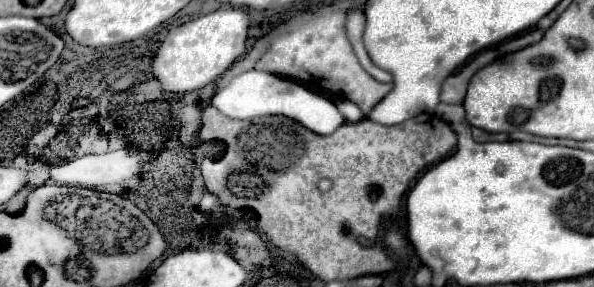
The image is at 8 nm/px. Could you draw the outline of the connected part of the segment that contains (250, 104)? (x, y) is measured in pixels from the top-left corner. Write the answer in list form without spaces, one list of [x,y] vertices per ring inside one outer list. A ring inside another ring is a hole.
[[[256,69],[246,71],[246,73],[238,75],[236,79],[232,79],[228,87],[224,87],[220,93],[216,93],[212,97],[212,105],[230,119],[254,119],[254,117],[262,117],[262,115],[284,115],[284,117],[298,121],[300,125],[304,125],[306,129],[310,129],[318,135],[332,135],[340,125],[346,123],[344,115],[338,113],[336,105],[332,101],[328,101],[326,97],[310,93],[310,89],[306,89],[304,85],[300,85],[292,79],[284,79],[284,77],[266,73],[266,71],[256,71]]]

